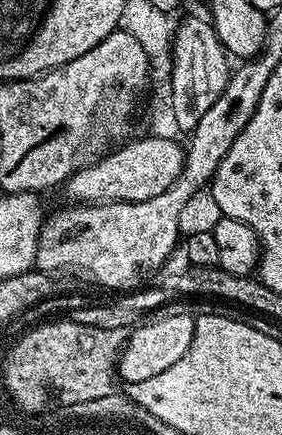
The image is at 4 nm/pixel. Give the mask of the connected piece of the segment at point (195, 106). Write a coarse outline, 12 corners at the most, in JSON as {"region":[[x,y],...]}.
{"region":[[209,19],[173,29],[172,111],[182,134],[204,118],[232,64]]}

